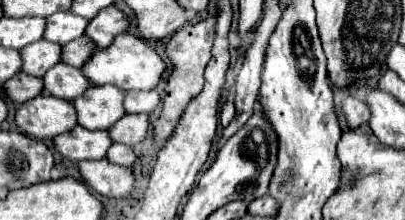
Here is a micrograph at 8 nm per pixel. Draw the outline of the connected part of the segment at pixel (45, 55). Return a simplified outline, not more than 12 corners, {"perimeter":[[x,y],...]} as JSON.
{"perimeter":[[40,39],[20,51],[22,71],[42,77],[60,63],[60,45]]}

